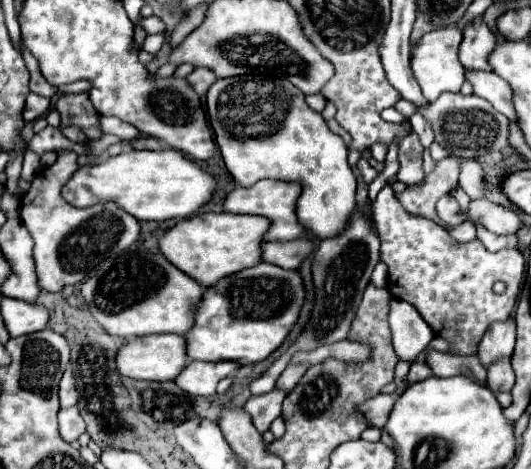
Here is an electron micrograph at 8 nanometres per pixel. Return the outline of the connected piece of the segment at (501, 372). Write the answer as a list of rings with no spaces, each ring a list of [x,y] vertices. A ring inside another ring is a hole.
[[[500,357],[488,367],[488,387],[492,391],[510,391],[514,385],[514,369],[510,357]]]

